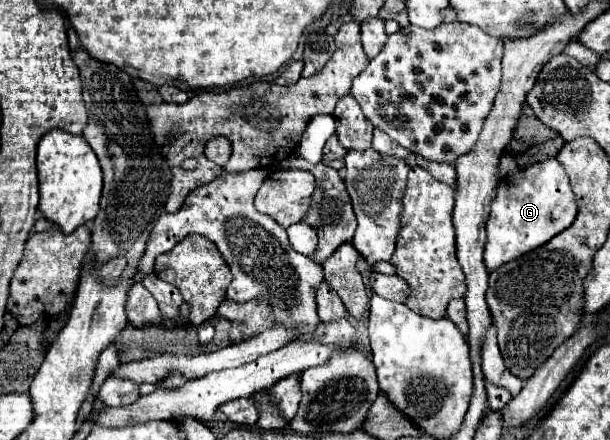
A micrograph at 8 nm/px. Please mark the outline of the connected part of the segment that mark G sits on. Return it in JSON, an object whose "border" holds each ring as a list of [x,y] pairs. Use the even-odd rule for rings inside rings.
{"border":[[[557,159],[535,163],[513,177],[505,177],[499,183],[497,197],[491,203],[491,215],[487,219],[487,245],[485,265],[495,271],[503,263],[509,263],[527,251],[533,251],[567,229],[577,215],[577,203],[569,191],[569,179]]]}

